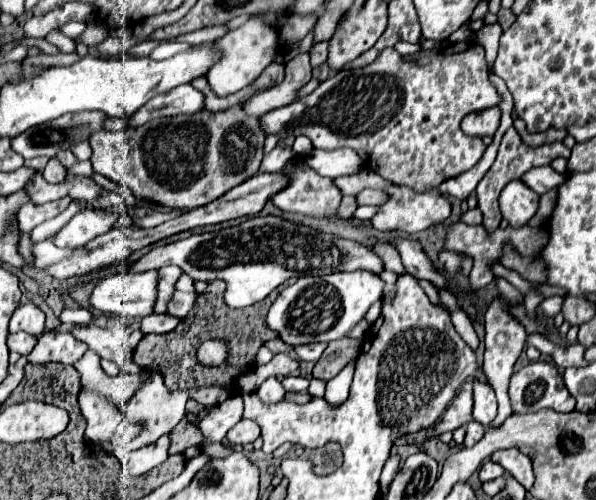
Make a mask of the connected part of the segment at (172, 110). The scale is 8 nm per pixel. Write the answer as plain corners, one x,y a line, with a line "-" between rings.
191,84
177,86
161,96
153,96
147,104
143,104
131,118
129,128
139,128
139,124
145,124
155,118
163,116
177,116
177,114
195,114
203,110
203,94
195,90

